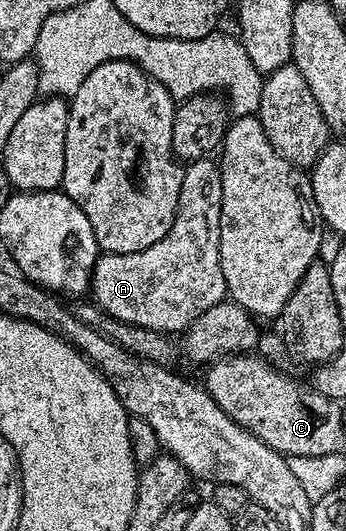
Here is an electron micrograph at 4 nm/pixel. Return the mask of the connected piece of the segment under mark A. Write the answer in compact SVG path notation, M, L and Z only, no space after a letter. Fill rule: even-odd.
M215 159L191 161L184 169L180 205L170 230L154 246L134 254L100 254L92 271L90 296L113 320L165 334L183 333L210 306L225 303L228 287L222 278L220 223L222 222L222 174Z

